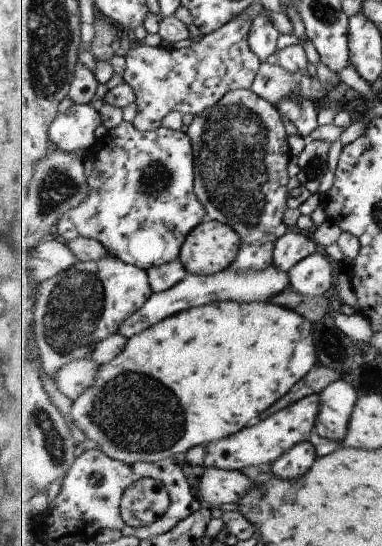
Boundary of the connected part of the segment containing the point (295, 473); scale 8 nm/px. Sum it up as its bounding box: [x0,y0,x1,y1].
[271,442,319,480]

